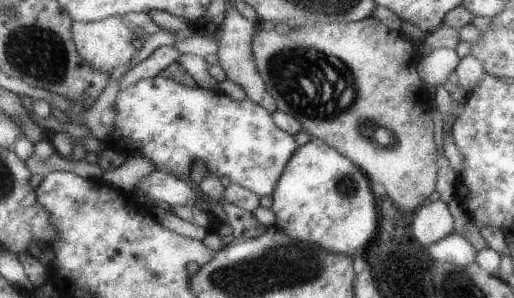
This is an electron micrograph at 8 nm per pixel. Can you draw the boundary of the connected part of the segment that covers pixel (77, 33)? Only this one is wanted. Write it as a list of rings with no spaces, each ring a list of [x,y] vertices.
[[[109,16],[92,22],[71,22],[73,43],[84,64],[100,72],[109,72],[119,65],[131,63],[138,52],[137,33],[129,32],[129,26],[119,16]]]

